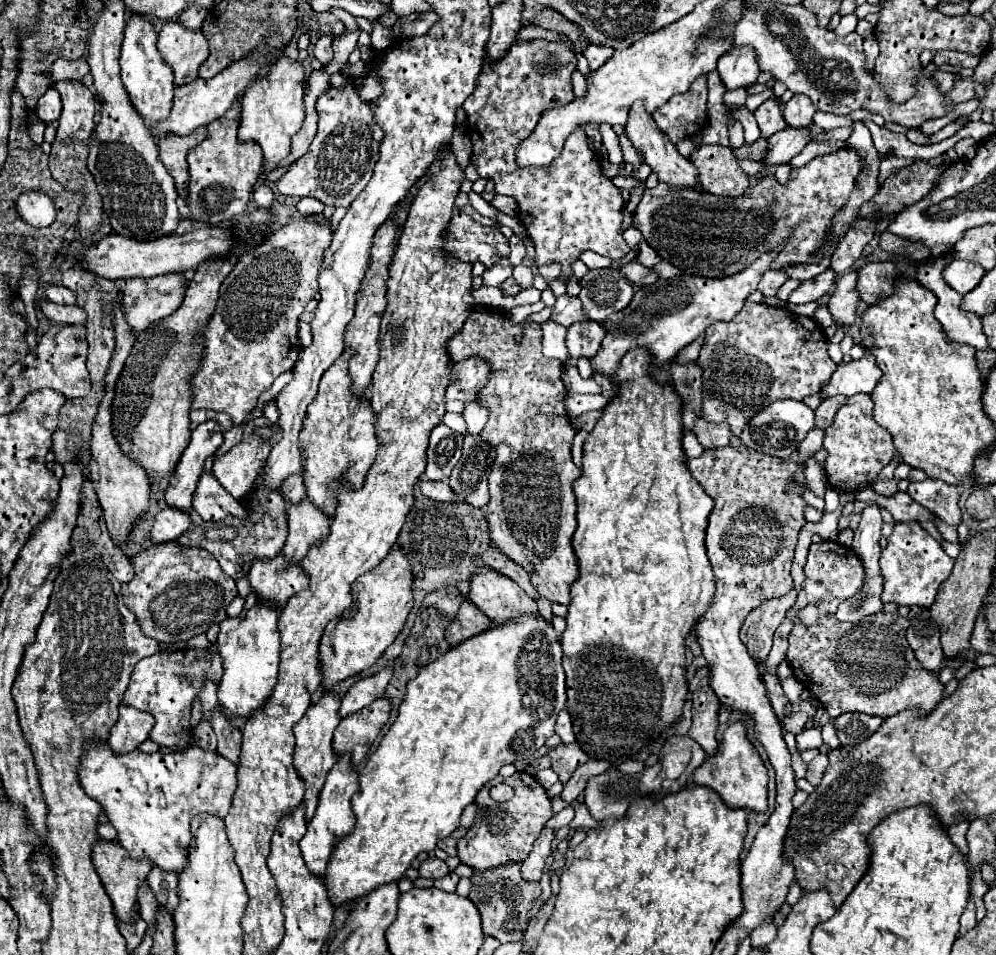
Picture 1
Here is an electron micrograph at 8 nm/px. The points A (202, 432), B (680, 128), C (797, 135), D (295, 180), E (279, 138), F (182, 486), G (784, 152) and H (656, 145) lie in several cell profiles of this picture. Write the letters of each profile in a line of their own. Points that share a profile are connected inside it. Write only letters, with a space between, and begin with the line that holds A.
A F
B
C G
D
E
H

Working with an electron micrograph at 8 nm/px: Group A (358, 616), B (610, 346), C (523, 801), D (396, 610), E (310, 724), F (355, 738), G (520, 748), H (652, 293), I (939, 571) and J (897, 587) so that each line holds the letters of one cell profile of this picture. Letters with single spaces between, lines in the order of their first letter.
A D
B H
C
E
F
G
I J

